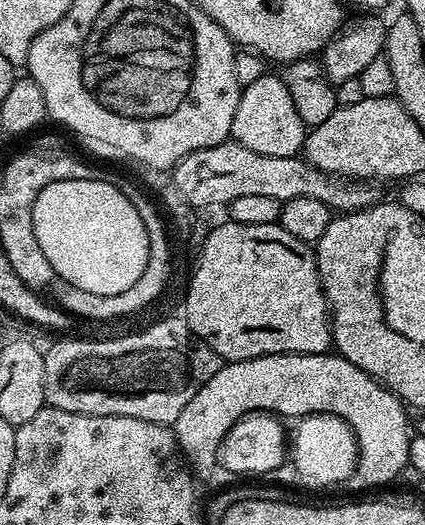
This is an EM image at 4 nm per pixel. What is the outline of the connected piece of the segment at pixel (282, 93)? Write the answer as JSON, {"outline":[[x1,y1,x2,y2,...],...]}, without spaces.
{"outline":[[266,72,241,91,241,99,231,122,232,141,249,148,261,156,298,157,302,153,307,127,295,110,291,92,281,76]]}

